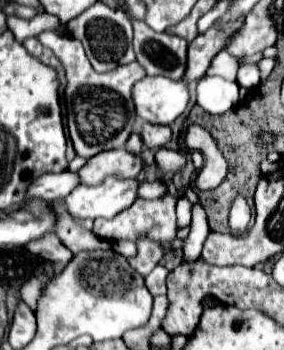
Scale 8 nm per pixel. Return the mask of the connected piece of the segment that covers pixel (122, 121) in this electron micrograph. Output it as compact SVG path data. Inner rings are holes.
M41 33L37 35L39 43L53 51L53 55L63 63L65 67L65 109L67 109L67 127L69 135L75 147L75 153L79 157L91 159L99 151L105 149L117 149L123 147L133 131L137 113L131 89L137 81L145 77L145 69L133 61L129 63L129 71L109 71L109 73L97 73L83 51L83 45L79 39L71 35L57 35L57 33Z

